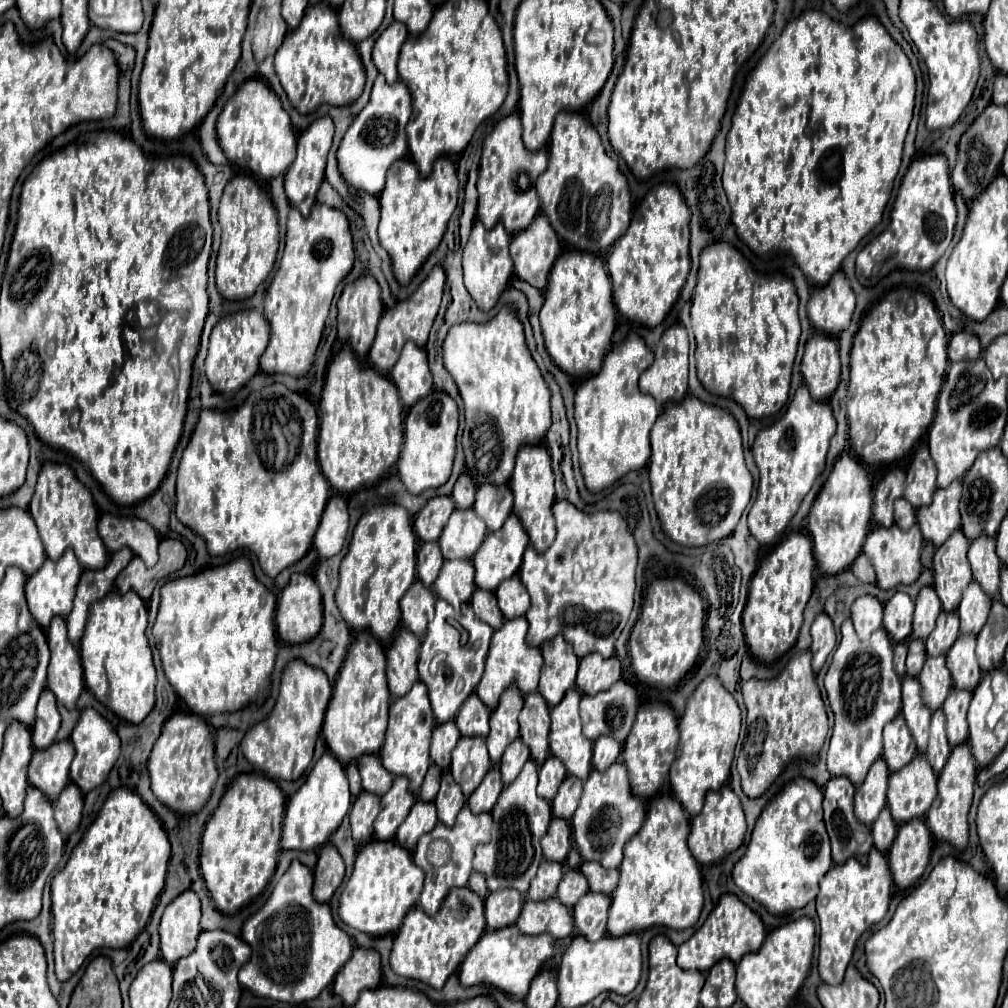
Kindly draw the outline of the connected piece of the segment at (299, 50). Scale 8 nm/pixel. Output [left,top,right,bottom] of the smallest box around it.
[275,2,365,114]

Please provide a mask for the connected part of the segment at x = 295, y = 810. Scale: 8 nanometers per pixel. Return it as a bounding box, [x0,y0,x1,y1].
[281,752,351,852]

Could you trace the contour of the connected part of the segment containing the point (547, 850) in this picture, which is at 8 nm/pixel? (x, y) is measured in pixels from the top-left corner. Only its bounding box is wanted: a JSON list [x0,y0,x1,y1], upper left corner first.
[541,818,571,862]

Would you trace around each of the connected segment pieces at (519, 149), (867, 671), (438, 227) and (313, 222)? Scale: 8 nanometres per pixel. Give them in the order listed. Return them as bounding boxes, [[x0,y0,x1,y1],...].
[[477,114,547,234],[825,620,901,786],[379,158,459,286],[261,204,355,378]]

